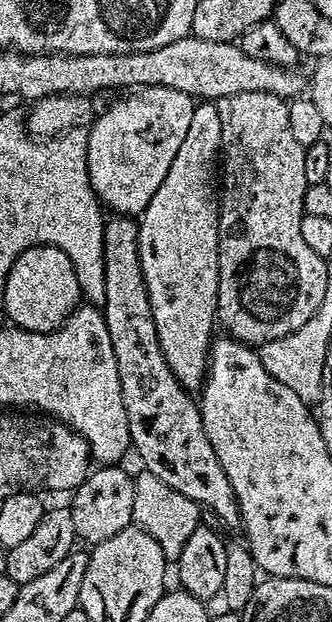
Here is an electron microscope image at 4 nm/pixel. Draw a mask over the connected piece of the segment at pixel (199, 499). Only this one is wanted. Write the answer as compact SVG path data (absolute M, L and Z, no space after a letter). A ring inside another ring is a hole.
M111 216L103 223L103 243L105 244L105 300L101 303L103 319L109 328L109 340L113 340L113 356L117 356L117 376L121 376L121 400L125 400L125 416L129 416L129 436L134 453L139 453L142 469L148 470L157 476L158 480L163 480L169 484L169 487L175 488L177 492L189 497L190 500L196 502L200 508L206 508L213 511L222 520L224 527L238 527L241 519L239 517L239 505L237 504L237 496L233 492L233 484L229 484L229 476L225 472L225 468L221 468L221 460L217 460L217 452L213 452L213 444L209 444L209 436L203 427L203 412L198 401L195 402L192 395L177 380L177 376L173 376L173 372L169 368L169 364L165 360L165 356L161 352L161 344L157 340L157 326L153 324L153 308L149 304L149 292L145 288L145 276L141 276L141 260L139 259L139 245L137 244L137 236L139 235L139 223L131 216Z

